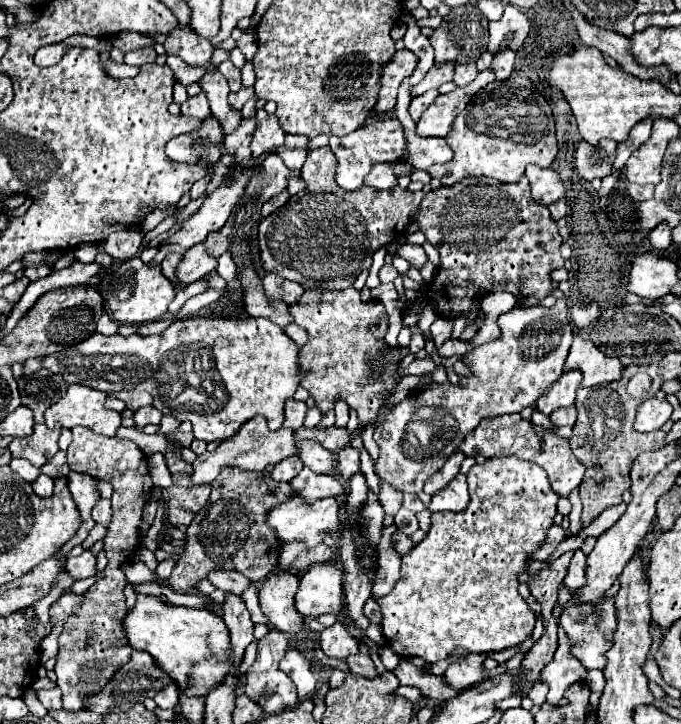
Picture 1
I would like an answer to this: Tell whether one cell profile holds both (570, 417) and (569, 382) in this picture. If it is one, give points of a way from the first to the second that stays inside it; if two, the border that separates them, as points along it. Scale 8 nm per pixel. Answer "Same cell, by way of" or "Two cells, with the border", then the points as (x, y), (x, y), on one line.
Two cells, with the border (548, 415), (564, 407), (575, 406)

